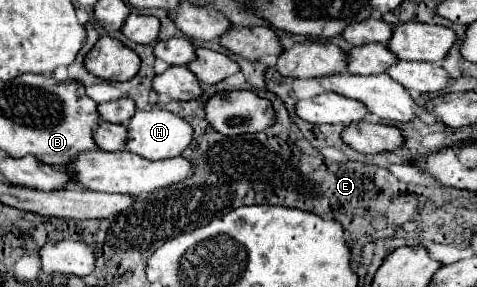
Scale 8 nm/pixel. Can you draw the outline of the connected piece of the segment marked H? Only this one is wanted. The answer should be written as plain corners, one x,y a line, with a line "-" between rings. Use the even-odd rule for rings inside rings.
153,109
153,111
137,111
129,121
129,145
127,151
143,155
145,159
169,159
181,155
193,141
193,127
183,117
167,111
167,109

